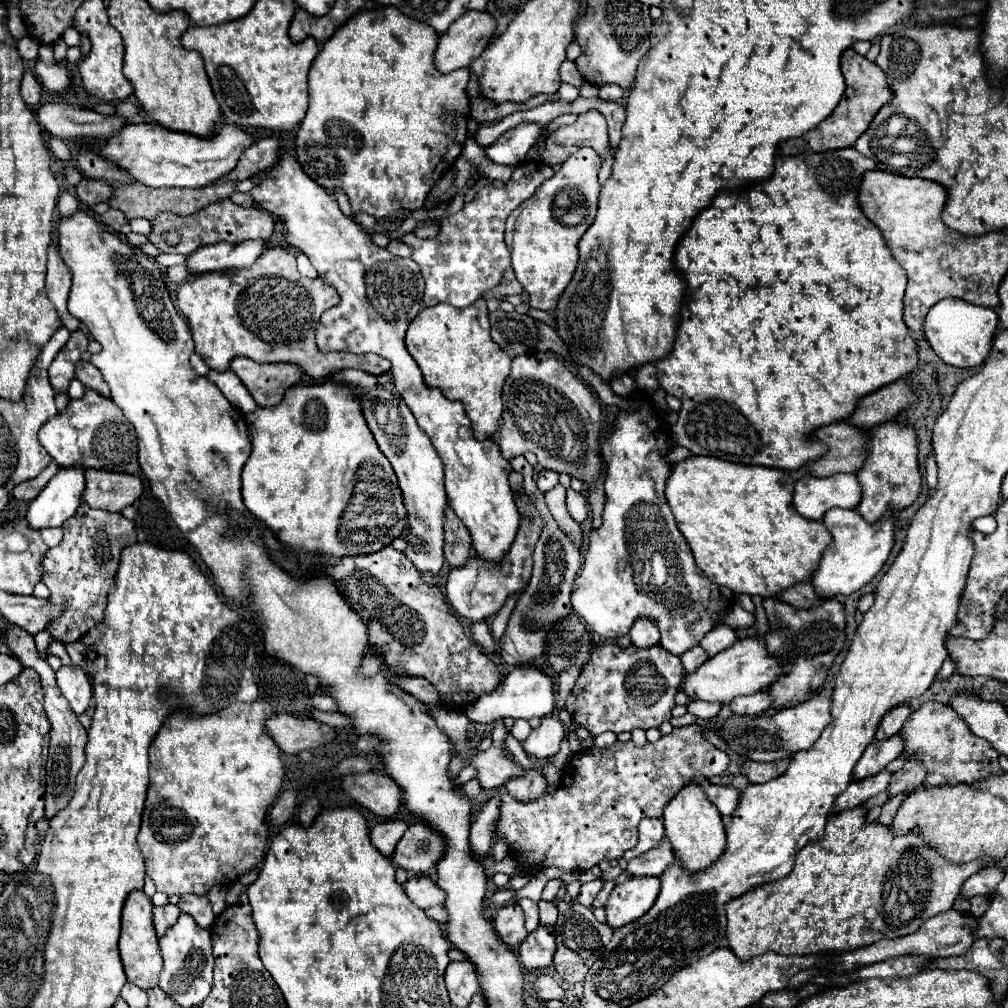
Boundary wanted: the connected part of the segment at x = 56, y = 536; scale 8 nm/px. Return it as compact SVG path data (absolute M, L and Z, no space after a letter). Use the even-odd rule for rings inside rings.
M58 527L58 529L42 529L40 535L42 535L42 539L44 539L44 543L48 547L56 547L60 543L60 539L62 539L62 527Z

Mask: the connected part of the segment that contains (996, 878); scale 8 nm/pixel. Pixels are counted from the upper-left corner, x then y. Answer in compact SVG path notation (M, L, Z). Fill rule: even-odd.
M984 867L978 873L974 873L964 885L962 885L962 893L964 897L974 897L974 895L990 895L996 885L1000 883L1000 879L1004 877L1004 869L1002 867Z

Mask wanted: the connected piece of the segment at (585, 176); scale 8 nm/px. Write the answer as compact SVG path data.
M580 147L540 189L516 207L506 221L506 245L512 247L512 269L530 295L530 307L552 311L578 265L578 241L598 211L598 169L604 159L592 147Z

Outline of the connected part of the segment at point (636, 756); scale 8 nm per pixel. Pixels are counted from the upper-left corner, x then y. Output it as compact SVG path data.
M700 725L674 727L672 733L662 735L656 743L646 743L644 747L632 741L616 741L610 749L590 747L580 755L570 759L568 771L562 777L560 787L554 793L544 793L538 799L520 803L512 795L502 795L498 835L508 839L510 851L520 863L520 867L558 867L564 871L588 871L602 861L620 859L628 849L638 843L638 823L642 817L662 819L664 807L690 783L704 783L726 771L730 759L728 755L704 739Z

